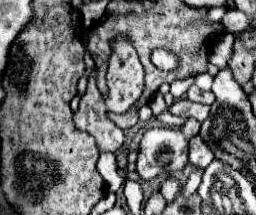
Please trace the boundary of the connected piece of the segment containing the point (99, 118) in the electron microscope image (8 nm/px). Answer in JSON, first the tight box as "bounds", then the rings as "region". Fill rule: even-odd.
{"bounds":[73,71,125,153],"region":[[[93,71],[91,77],[89,77],[87,91],[81,97],[79,109],[73,113],[73,123],[75,123],[77,129],[91,133],[101,151],[115,153],[123,145],[125,135],[115,123],[111,123],[107,119],[103,99],[105,97],[99,93],[99,89],[95,85],[95,71]]]}

